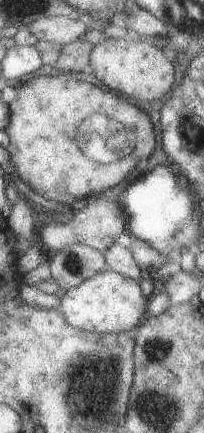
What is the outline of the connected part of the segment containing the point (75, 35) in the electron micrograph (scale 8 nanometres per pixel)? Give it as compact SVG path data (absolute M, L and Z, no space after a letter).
M47 16L38 20L31 20L27 25L27 31L33 33L38 40L65 45L79 39L83 39L89 27L88 23L81 19L71 17Z

